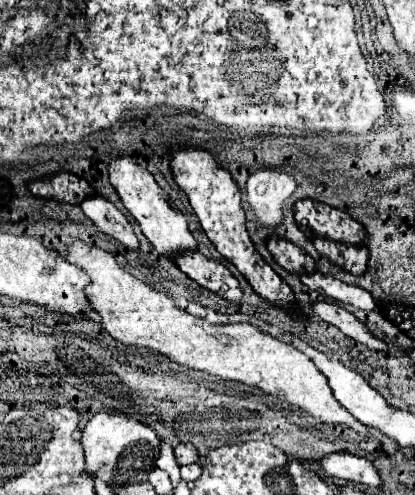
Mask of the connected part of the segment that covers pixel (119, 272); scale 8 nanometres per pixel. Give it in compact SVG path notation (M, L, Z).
M74 240L66 250L66 260L80 266L90 276L92 282L86 288L86 298L92 310L100 314L104 330L118 342L146 346L182 366L256 386L298 408L304 408L310 416L322 422L346 424L354 432L368 434L368 426L360 424L344 406L340 406L340 402L336 402L326 376L312 364L312 360L290 344L272 338L252 324L208 324L186 310L180 310L170 296L154 290L120 268L110 252L94 244Z

